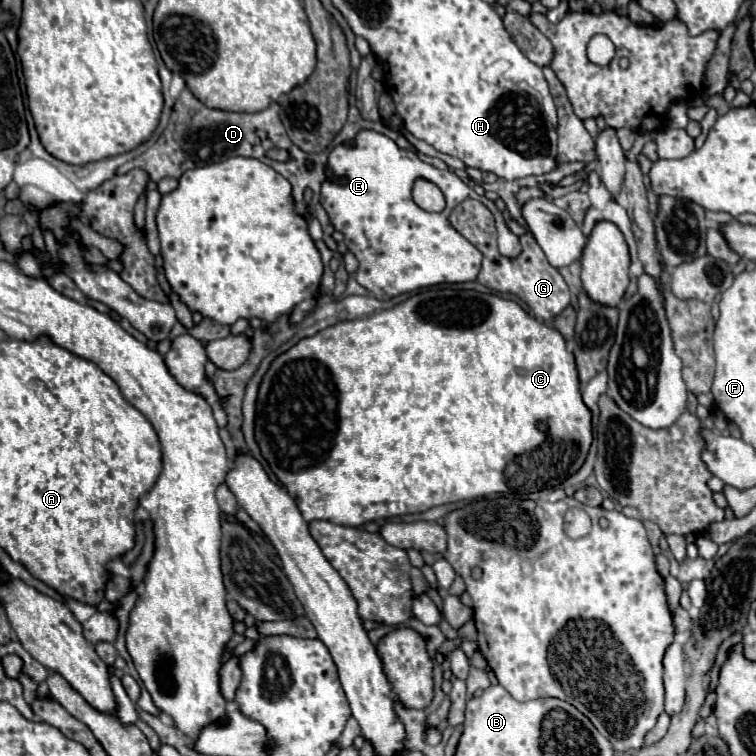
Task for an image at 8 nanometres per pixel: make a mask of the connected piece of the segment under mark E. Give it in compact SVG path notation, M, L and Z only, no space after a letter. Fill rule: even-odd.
M364 131L364 135L356 135L350 145L334 147L328 157L328 171L330 177L322 185L320 203L328 211L336 231L344 233L348 251L360 261L352 277L380 301L438 283L464 283L478 277L482 253L448 223L450 211L464 199L477 199L492 211L500 253L506 257L518 255L518 237L508 231L495 203L476 195L474 189L448 169L440 171L420 161L414 151L398 149L386 135ZM418 179L440 187L446 197L444 211L428 213L414 203L412 187Z

